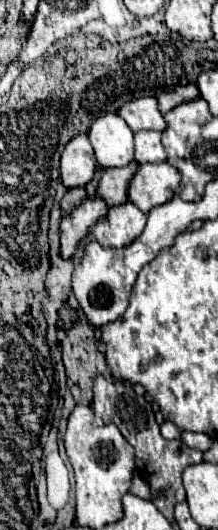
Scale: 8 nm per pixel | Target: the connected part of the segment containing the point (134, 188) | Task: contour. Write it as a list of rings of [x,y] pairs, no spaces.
[[[145,163],[135,173],[129,185],[129,199],[147,213],[173,199],[181,183],[181,173],[169,163]]]

